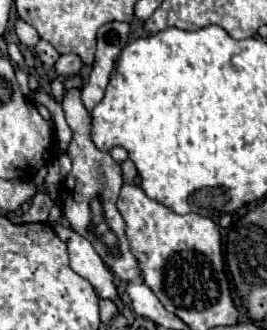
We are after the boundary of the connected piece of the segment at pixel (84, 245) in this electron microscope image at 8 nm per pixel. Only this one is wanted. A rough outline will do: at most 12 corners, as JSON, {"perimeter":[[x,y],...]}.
{"perimeter":[[56,223],[68,245],[72,271],[88,279],[100,297],[116,301],[118,291],[92,243]]}

